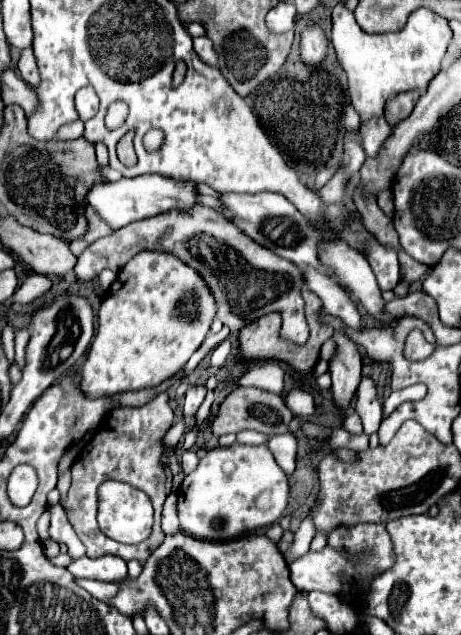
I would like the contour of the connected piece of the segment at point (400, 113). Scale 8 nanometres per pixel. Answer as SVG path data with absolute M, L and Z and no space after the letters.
M407 91L401 95L395 95L385 103L385 119L391 127L395 127L399 121L411 115L415 103L419 99L419 91Z

